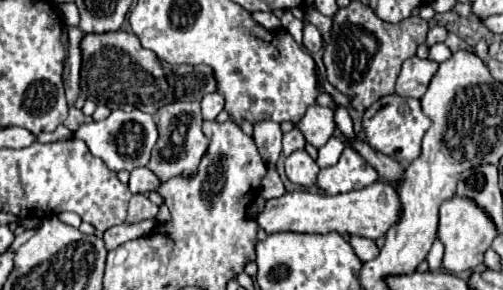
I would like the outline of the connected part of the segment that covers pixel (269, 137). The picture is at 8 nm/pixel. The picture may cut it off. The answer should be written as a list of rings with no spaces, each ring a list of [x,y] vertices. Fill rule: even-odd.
[[[261,121],[261,125],[255,125],[255,145],[263,157],[263,161],[269,167],[275,167],[279,155],[281,155],[281,129],[273,121]]]

